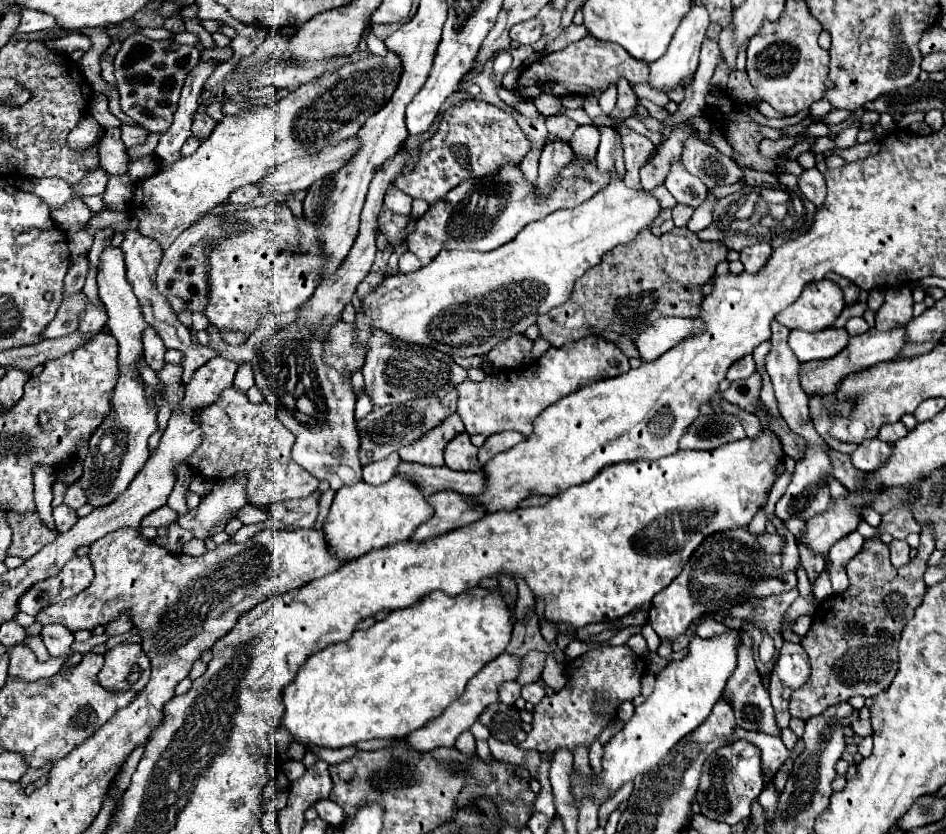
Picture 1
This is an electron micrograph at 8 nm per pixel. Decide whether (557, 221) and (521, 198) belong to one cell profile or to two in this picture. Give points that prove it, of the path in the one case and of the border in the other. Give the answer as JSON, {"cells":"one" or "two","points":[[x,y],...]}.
{"cells":"two","points":[[513,240],[528,224],[541,220],[556,210],[580,206],[580,204],[590,199]]}

